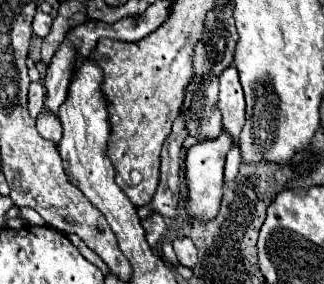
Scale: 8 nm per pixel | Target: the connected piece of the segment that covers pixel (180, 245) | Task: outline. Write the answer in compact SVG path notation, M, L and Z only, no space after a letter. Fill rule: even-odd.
M176 238L176 240L172 240L172 246L174 246L174 252L178 254L178 262L188 268L194 268L194 264L196 264L194 242L190 238Z

